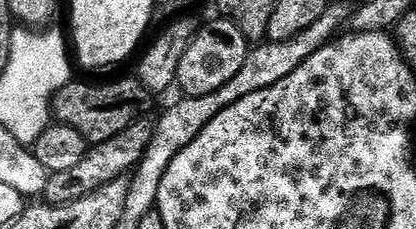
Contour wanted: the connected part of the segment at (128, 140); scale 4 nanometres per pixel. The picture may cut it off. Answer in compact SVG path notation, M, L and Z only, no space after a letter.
M149 117L136 119L123 133L115 133L102 143L95 143L85 152L83 161L75 165L75 169L67 169L67 173L52 173L43 192L46 204L56 205L79 201L91 193L106 187L111 181L128 176L134 170L147 151L147 145L151 145L154 120Z

